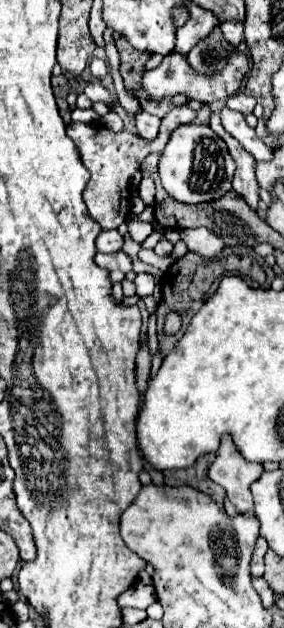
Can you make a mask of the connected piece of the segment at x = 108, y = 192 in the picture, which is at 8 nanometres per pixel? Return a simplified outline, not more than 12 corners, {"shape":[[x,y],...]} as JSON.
{"shape":[[173,108],[153,140],[71,122],[91,178],[89,216],[115,230],[131,212],[129,178],[195,110]]}

